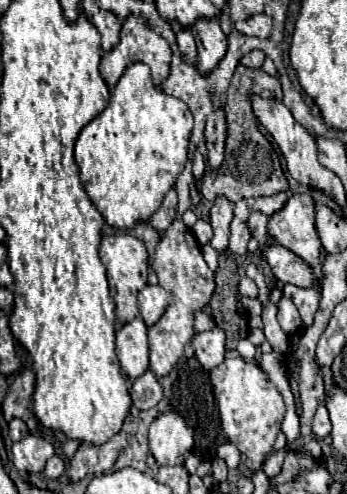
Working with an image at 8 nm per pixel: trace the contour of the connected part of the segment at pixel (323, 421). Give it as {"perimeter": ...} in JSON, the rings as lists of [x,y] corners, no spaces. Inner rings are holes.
{"perimeter":[[[319,405],[317,413],[313,417],[313,433],[317,439],[323,439],[329,435],[329,431],[331,431],[331,421],[329,421],[327,409],[325,409],[325,405]]]}

